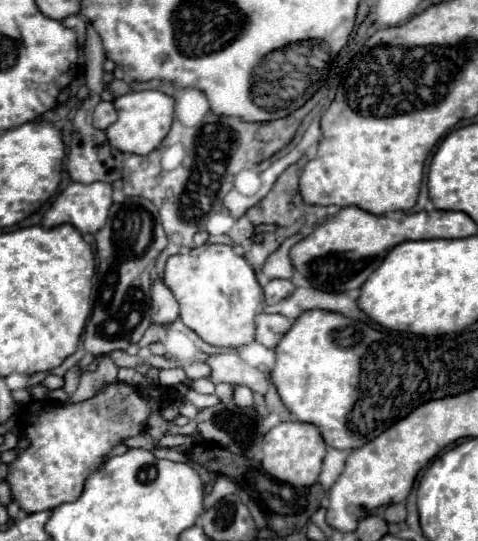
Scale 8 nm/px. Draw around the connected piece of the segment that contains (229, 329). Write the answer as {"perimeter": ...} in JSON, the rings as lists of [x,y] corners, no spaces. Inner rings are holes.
{"perimeter":[[[227,244],[185,248],[167,260],[165,284],[181,308],[181,320],[213,346],[239,348],[255,338],[255,316],[261,310],[261,286],[247,260]]]}

